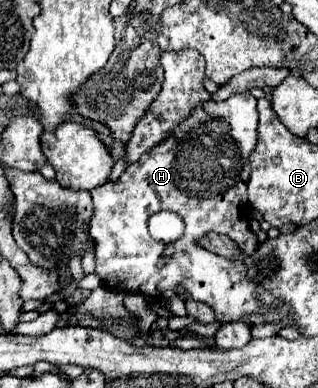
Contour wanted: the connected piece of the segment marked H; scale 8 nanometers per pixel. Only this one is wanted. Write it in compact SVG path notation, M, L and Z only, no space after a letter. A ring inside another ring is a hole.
M233 93L225 101L211 99L197 103L193 113L165 141L143 153L117 181L91 191L95 213L89 233L95 241L95 271L103 285L151 297L177 297L177 289L187 289L189 299L211 305L221 323L257 313L255 295L267 305L275 303L267 291L257 289L247 279L245 265L199 245L199 239L215 231L243 245L245 253L257 249L257 237L245 217L245 209L249 207L249 157L257 143L257 121L257 99L251 93ZM163 209L173 209L185 221L183 237L171 245L155 241L147 231L149 215ZM167 247L171 247L171 255Z

